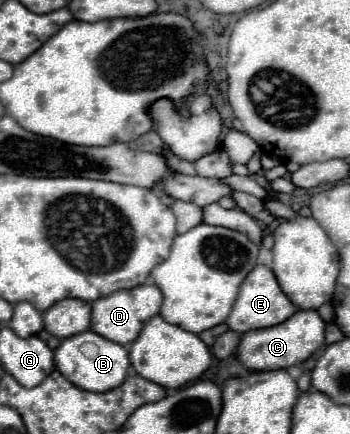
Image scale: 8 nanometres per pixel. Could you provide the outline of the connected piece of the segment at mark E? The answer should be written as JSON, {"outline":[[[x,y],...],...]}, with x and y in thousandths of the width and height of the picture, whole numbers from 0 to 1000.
{"outline":[[[731,611],[726,624],[714,624],[714,634],[691,647],[680,689],[663,707],[663,721],[651,726],[646,744],[663,763],[703,767],[720,758],[754,758],[754,753],[783,753],[794,744],[811,744],[846,717],[851,717],[846,703],[834,703],[834,694],[806,675],[783,629],[760,611]]]}

